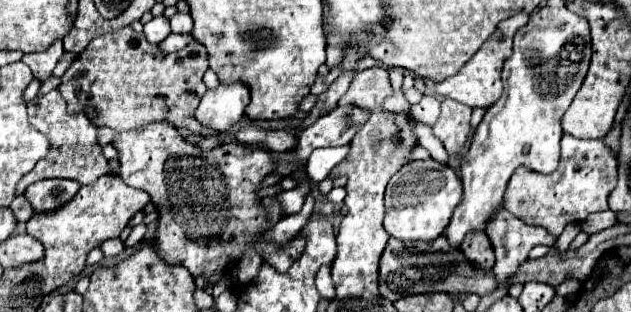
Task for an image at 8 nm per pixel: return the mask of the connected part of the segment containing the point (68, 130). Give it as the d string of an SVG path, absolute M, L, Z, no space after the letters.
M57 88L29 100L27 110L29 110L29 122L37 130L47 134L51 150L45 158L41 158L41 162L37 162L37 166L29 174L25 174L25 178L21 178L21 182L17 184L17 194L23 194L29 184L45 178L69 178L87 186L95 184L97 178L101 178L103 174L109 174L107 160L101 154L101 146L97 144L95 126L83 114L69 114L65 98L61 98L61 92Z

